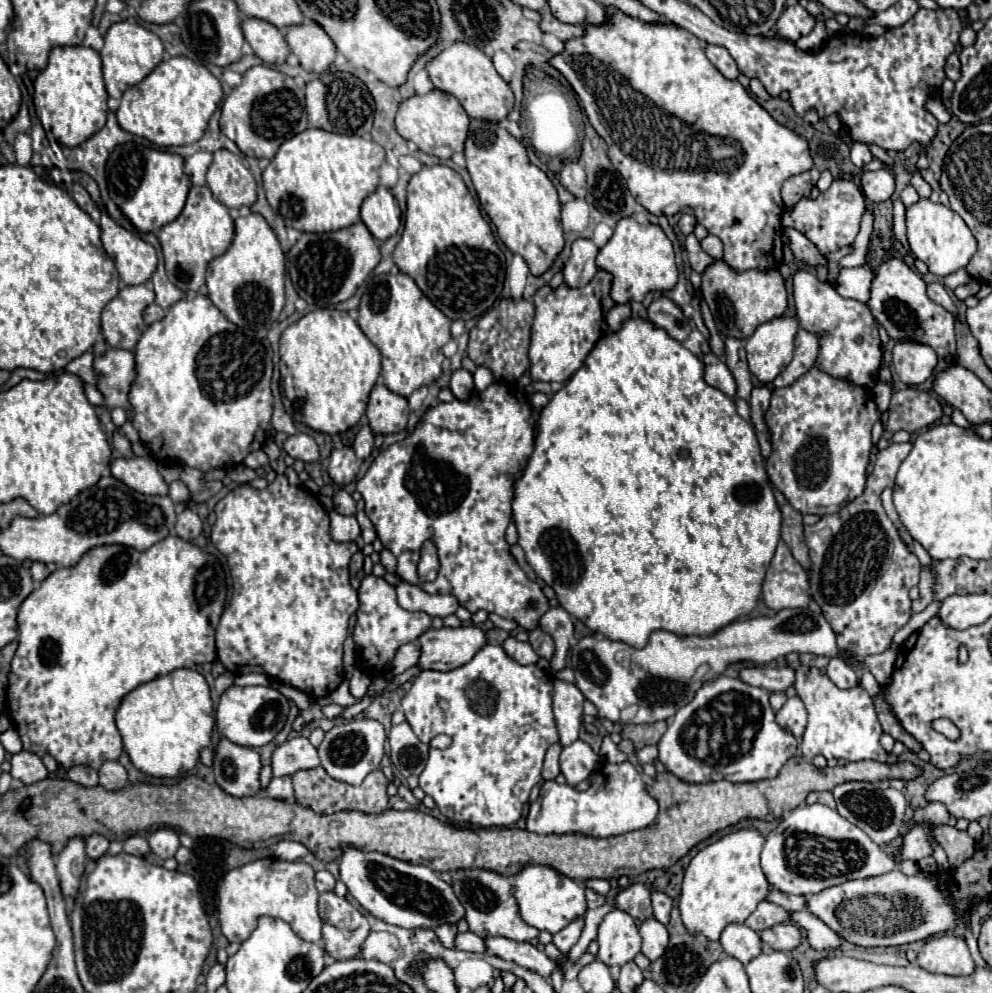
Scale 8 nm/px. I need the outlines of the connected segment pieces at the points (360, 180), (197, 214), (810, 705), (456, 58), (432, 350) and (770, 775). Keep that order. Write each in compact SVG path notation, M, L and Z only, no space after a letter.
M309 127L303 133L297 133L295 137L287 139L279 147L277 155L263 171L263 187L269 205L273 207L273 211L277 211L283 217L287 227L293 227L297 231L309 231L309 233L335 231L361 221L359 217L361 203L379 185L379 167L383 161L385 161L385 149L371 139Z
M195 185L189 191L181 215L175 221L163 225L157 237L161 241L169 281L181 291L199 291L199 287L205 283L209 261L221 255L233 241L233 219L229 215L229 209L211 195L209 187Z
M799 665L795 669L795 689L801 701L807 707L809 723L801 741L803 759L811 759L815 755L825 755L827 759L845 759L845 761L887 761L887 751L879 745L879 737L883 733L873 701L869 693L859 685L855 689L837 689L831 679L821 673L817 667Z
M455 41L449 47L445 47L437 57L433 57L425 69L431 83L437 89L455 95L467 111L467 115L473 119L501 121L513 107L513 93L509 89L509 83L495 71L491 59L475 45Z
M405 273L373 275L361 295L359 327L381 353L383 383L403 397L409 397L421 385L433 383L441 375L441 347L451 341L451 319L445 317Z
M721 675L707 681L695 697L675 713L673 723L657 747L659 761L665 769L685 783L711 783L721 779L729 783L753 783L775 779L781 767L795 757L797 739L775 721L769 691Z

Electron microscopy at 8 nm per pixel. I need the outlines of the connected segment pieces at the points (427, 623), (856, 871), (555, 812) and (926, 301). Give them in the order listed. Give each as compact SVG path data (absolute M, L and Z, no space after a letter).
M367 575L361 581L357 625L355 625L353 639L355 639L357 647L361 649L359 655L361 655L361 659L365 659L363 667L367 667L367 671L379 675L381 669L387 665L387 661L391 661L391 657L395 655L395 649L399 645L415 641L429 627L431 627L431 617L427 617L427 613L421 613L421 611L413 613L413 611L399 607L397 597L395 597L395 587L389 585L383 577Z
M821 803L799 805L781 817L779 825L767 835L761 853L761 867L767 881L775 889L793 895L819 893L849 879L879 877L895 869L903 871L905 875L921 873L921 869L913 861L895 863L893 859L889 859L883 849L873 843L859 827L849 823L835 809L829 809Z
M629 761L619 763L619 765L601 763L599 769L595 771L595 777L591 777L591 781L593 785L589 791L575 791L567 783L559 785L557 781L545 781L541 785L539 799L531 803L531 809L527 815L527 829L533 833L583 833L583 835L593 835L593 837L611 837L611 835L643 829L651 825L653 819L657 817L657 811L659 811L657 801L651 795L647 795L647 789L645 789L647 785L641 773Z
M891 255L875 269L867 307L875 317L875 321L887 331L889 339L893 339L895 343L913 341L913 343L929 345L933 347L939 359L943 359L947 365L953 365L955 351L957 351L953 315L945 307L929 299L927 285L921 279L921 275L911 267L907 267L901 259Z

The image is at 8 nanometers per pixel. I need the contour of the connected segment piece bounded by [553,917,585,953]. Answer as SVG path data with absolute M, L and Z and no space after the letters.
M575 917L565 929L561 929L559 933L553 935L553 943L555 943L563 953L567 953L567 949L571 949L571 947L577 943L577 939L579 939L579 935L581 935L581 931L583 931L583 925L585 925L585 919L583 919L583 917Z

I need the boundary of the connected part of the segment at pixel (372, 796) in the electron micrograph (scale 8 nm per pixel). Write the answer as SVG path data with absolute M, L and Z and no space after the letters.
M323 767L309 769L309 771L297 771L293 775L293 787L295 787L297 803L313 809L319 815L333 815L339 811L361 811L367 815L377 815L389 807L389 795L387 795L389 783L391 781L383 775L381 769L371 771L361 785L349 785L349 783L335 781L327 775L327 771Z

